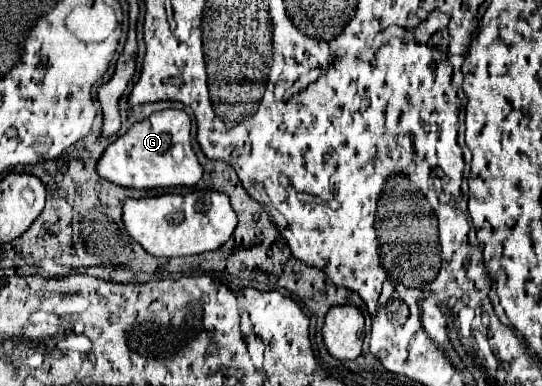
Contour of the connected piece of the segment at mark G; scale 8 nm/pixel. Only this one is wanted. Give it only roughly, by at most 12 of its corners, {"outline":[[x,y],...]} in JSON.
{"outline":[[154,112],[118,136],[96,172],[118,186],[194,186],[190,116]]}

